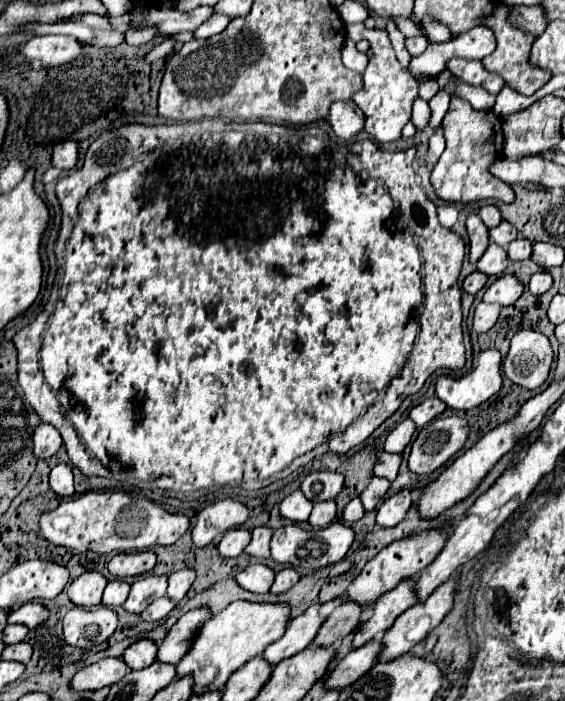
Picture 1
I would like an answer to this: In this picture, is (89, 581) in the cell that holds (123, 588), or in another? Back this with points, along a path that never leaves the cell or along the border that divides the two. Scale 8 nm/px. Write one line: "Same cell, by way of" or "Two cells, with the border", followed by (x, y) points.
Two cells, with the border (101, 605), (105, 587), (108, 585), (109, 582)

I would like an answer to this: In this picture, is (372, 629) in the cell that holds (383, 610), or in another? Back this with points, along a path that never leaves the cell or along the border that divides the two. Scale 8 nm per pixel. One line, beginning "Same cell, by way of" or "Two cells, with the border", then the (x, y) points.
Same cell, by way of (380, 622)

